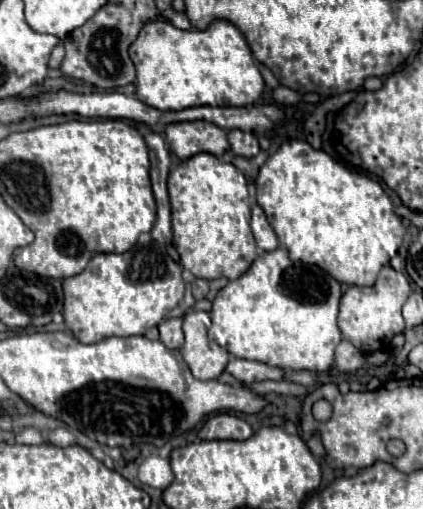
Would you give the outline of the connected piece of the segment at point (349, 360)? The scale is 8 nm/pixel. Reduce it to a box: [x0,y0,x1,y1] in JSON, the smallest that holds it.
[335,341,365,373]

